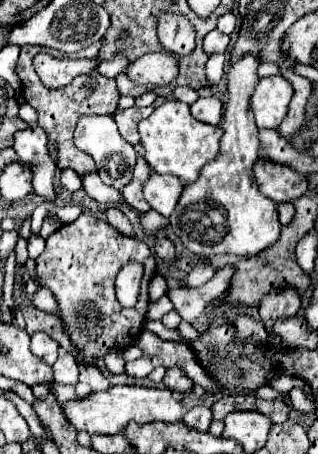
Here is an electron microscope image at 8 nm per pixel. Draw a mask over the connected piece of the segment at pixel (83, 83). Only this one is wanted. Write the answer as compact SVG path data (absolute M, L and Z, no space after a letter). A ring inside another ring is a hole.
M27 45L27 47L21 47L21 53L19 53L19 61L17 61L17 75L21 79L21 85L23 85L23 95L27 99L27 103L37 109L39 113L39 125L45 129L45 133L49 135L49 141L55 143L55 149L57 149L57 155L55 155L55 163L59 169L75 169L79 175L89 175L89 173L97 173L95 171L95 161L85 153L85 151L79 151L73 143L73 133L75 133L75 125L77 121L83 117L83 115L113 115L117 111L117 103L121 99L117 87L115 87L115 79L105 79L103 75L99 75L97 71L89 73L89 75L81 75L77 77L71 85L63 87L63 89L57 89L57 91L51 91L51 89L45 89L33 69L33 57L39 53L39 51L45 51L45 53L51 53L51 49L43 49L43 47L37 47L37 45Z

